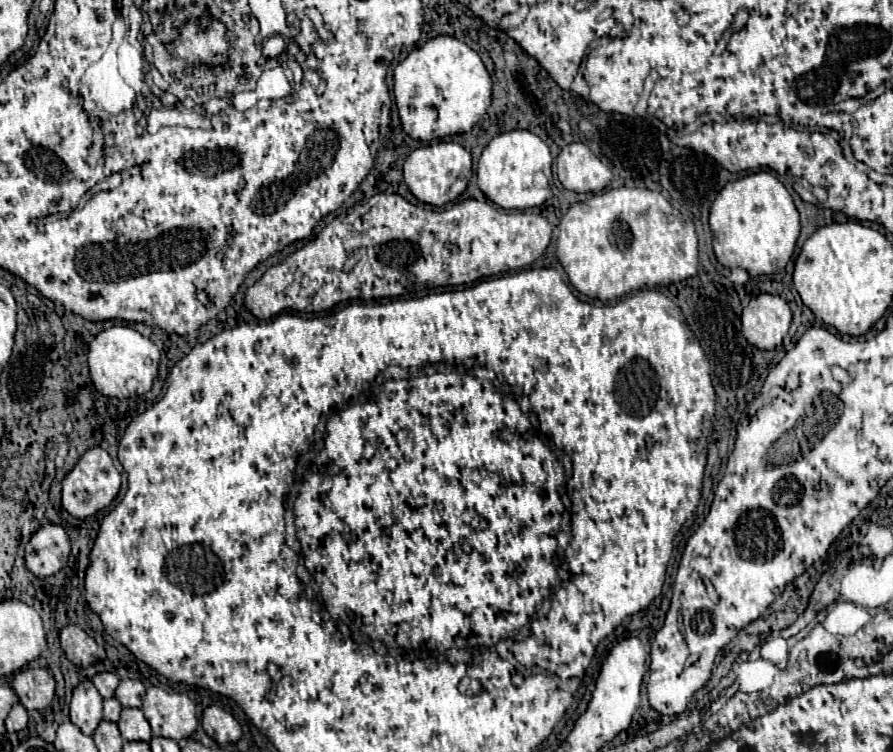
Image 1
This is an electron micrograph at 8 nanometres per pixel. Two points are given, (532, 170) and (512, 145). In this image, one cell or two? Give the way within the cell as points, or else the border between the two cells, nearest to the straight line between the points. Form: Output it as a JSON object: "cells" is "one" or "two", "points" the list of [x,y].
{"cells":"one","points":[[519,161]]}

